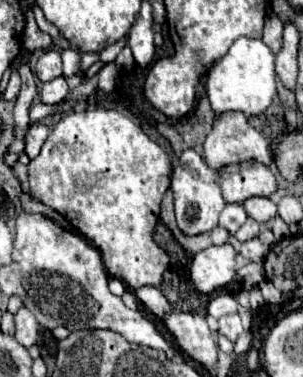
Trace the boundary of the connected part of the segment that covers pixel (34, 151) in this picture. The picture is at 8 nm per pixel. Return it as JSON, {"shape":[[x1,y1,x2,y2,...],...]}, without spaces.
{"shape":[[31,124,29,134,25,138,25,154,29,158,35,158,39,154,39,150,41,150,47,136,49,136,49,128,47,126,43,126,43,124]]}

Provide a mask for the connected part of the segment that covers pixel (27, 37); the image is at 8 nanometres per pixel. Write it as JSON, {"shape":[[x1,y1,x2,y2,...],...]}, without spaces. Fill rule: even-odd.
{"shape":[[27,8,27,12,25,12,25,22,27,24,25,24,25,30,23,30,23,48,29,50,29,52,49,48,51,46,51,38,37,28,31,8]]}

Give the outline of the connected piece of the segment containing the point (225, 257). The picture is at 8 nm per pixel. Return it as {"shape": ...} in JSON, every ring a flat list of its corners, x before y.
{"shape":[[229,244,209,246,195,254,189,276,197,292,209,294,233,280,235,274,235,250]]}

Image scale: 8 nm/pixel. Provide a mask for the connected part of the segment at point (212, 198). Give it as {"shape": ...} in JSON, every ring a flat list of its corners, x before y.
{"shape":[[189,148,179,156,179,162,171,176,171,190,175,198,173,204,175,204,177,226,185,236,199,236,217,228,219,214,225,208,225,200,221,196,221,186,219,186,219,174,211,170,195,150]]}

